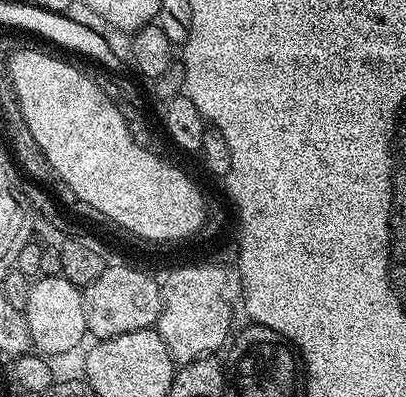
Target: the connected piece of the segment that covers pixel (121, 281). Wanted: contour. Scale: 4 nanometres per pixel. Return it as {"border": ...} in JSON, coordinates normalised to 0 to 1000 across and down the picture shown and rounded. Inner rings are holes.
{"border":[[[273,668],[254,683],[254,698],[244,703],[234,723],[224,728],[217,761],[209,768],[214,781],[214,831],[236,856],[273,854],[298,839],[320,834],[360,834],[379,826],[392,809],[392,791],[401,776],[394,741],[384,741],[382,718],[372,703],[355,700],[355,693],[333,690],[333,683],[286,680]]]}

